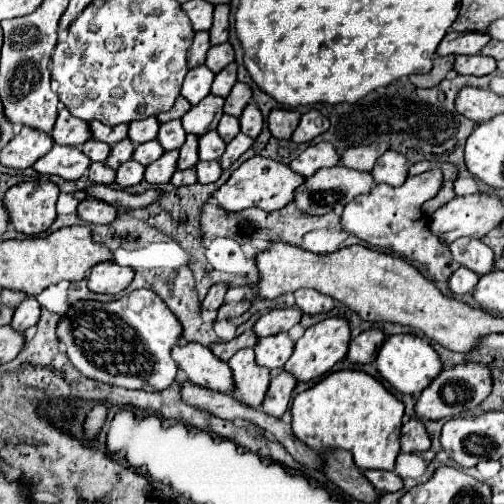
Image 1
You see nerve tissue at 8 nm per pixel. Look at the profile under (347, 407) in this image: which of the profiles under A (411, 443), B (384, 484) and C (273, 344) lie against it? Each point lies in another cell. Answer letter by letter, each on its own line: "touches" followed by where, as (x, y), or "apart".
A: touches (399, 438)
B: touches (379, 469)
C: apart

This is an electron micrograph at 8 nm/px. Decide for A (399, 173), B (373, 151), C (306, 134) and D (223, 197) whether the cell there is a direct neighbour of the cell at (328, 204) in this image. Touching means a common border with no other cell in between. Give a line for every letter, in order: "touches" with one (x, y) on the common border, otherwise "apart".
A: touches (372, 176)
B: touches (353, 168)
C: apart
D: touches (297, 188)

